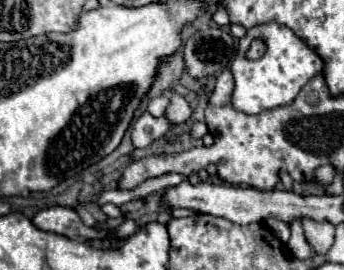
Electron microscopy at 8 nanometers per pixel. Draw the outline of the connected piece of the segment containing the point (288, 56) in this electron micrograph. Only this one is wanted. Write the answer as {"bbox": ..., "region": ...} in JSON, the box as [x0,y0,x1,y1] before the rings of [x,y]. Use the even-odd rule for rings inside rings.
{"bbox":[230,23,324,115],"region":[[[266,23],[266,25],[254,27],[254,29],[248,29],[246,37],[238,41],[238,55],[230,67],[234,81],[236,81],[234,95],[232,95],[234,107],[238,111],[244,111],[250,115],[282,107],[282,105],[294,101],[294,97],[306,85],[306,81],[310,81],[310,77],[314,77],[314,73],[322,73],[322,67],[324,67],[322,59],[302,39],[294,37],[294,33],[290,29],[286,29],[284,25]],[[254,39],[264,41],[266,53],[256,61],[248,61],[244,57],[244,53]]]}

